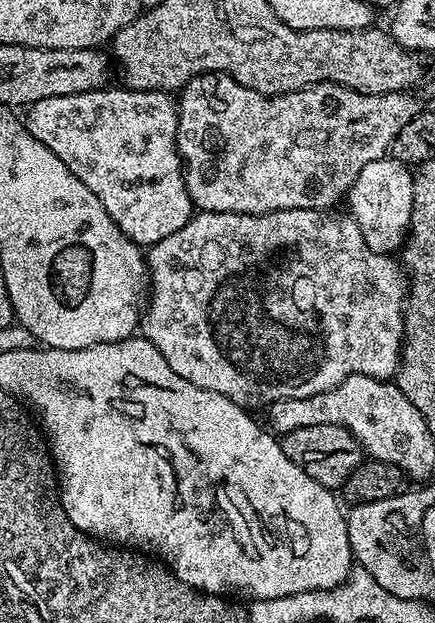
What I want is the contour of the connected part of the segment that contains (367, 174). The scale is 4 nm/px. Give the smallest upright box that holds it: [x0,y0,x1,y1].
[346,156,413,256]

